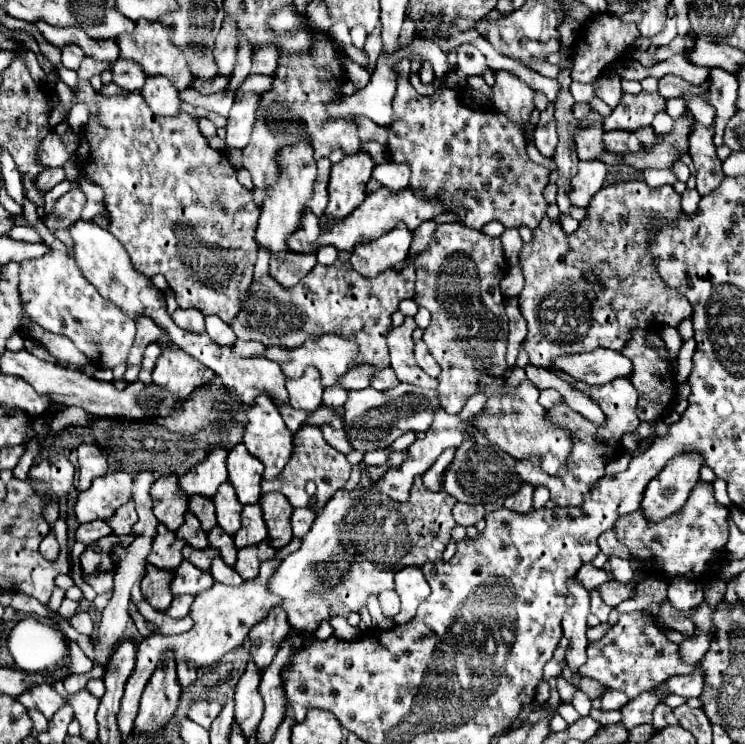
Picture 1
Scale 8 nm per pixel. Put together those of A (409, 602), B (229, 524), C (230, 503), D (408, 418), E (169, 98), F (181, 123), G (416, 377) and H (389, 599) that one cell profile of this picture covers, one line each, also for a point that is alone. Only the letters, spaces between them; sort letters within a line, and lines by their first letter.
A
B C
D
E
F
G
H

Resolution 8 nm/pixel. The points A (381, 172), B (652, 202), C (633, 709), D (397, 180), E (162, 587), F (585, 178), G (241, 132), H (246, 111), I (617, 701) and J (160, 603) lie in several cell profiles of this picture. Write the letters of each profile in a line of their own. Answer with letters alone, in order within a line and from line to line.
A D
B
C
E J
F
G H
I

